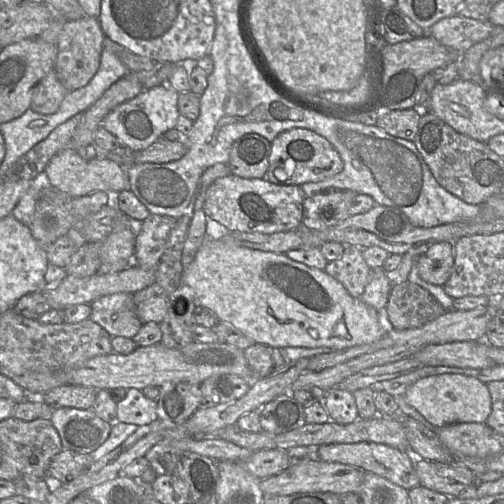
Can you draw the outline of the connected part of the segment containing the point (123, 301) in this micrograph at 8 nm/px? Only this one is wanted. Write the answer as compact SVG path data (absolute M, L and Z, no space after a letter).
M116 293L98 298L91 303L89 319L104 328L111 337L132 339L143 326L135 313L132 295Z

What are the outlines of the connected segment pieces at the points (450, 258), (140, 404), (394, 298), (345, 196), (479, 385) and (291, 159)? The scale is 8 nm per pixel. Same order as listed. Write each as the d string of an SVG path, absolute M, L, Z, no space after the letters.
M433 243L418 258L419 274L429 283L444 286L453 271L454 259L454 243Z
M129 388L125 398L117 403L117 419L120 422L143 426L157 417L156 401L148 399L136 388Z
M409 280L392 286L386 310L396 330L420 327L445 313L434 295Z
M319 191L305 198L302 224L323 230L349 217L349 207L355 195L352 191Z
M446 373L421 378L407 389L404 396L407 403L436 428L454 423L486 423L492 410L487 383L464 374Z
M292 128L271 142L269 167L264 179L277 185L301 186L333 177L342 169L343 161L327 139L305 128Z

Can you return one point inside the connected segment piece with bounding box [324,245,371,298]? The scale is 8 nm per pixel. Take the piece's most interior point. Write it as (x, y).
(351, 269)

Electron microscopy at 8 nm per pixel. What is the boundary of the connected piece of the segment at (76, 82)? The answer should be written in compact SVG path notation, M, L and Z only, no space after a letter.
M84 16L77 20L66 21L57 42L54 70L68 91L86 86L95 76L100 66L105 37L98 18Z

